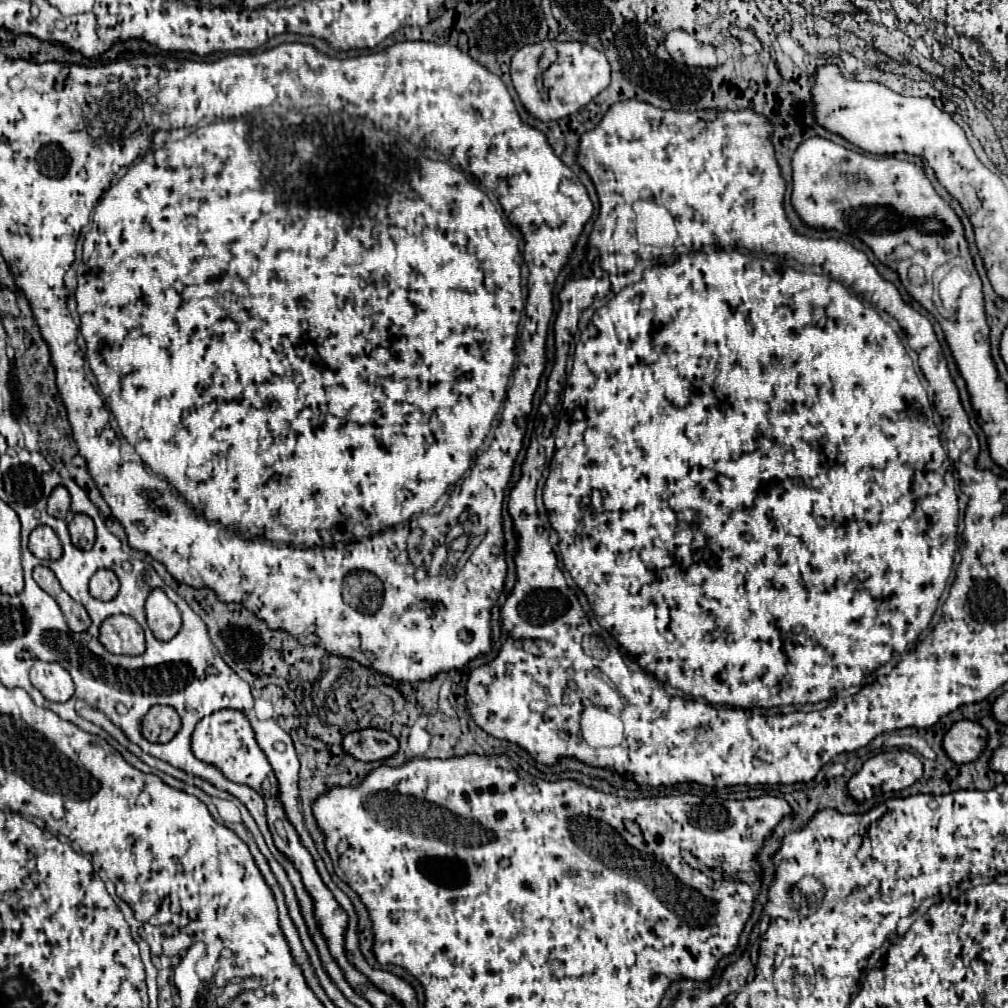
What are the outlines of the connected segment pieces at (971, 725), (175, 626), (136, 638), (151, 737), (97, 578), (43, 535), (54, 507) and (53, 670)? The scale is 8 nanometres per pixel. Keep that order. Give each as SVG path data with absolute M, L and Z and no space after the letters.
M958 721L944 735L944 751L954 763L970 763L982 755L988 731L974 721Z
M152 589L152 593L148 595L146 617L148 627L162 641L172 639L180 631L180 611L162 589Z
M112 615L100 627L102 645L118 655L144 653L144 631L134 617Z
M154 705L142 719L142 735L152 743L170 741L180 729L180 715L172 707Z
M98 569L90 579L90 593L100 601L110 601L118 593L118 577L110 569Z
M40 525L36 527L32 533L30 533L30 545L28 549L38 557L38 559L50 559L50 561L56 561L62 557L62 545L60 545L60 539L58 535L46 527L46 525Z
M58 485L48 497L48 513L56 519L64 519L68 517L68 511L70 511L70 493L66 491L66 487Z
M34 661L30 681L48 701L62 703L74 695L74 681L60 663Z

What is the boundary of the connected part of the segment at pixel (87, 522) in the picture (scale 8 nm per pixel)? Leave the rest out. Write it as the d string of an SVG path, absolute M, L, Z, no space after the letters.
M76 513L74 519L68 523L68 531L72 535L72 543L80 549L90 549L94 545L96 539L96 531L94 531L94 521L84 515L84 513Z

